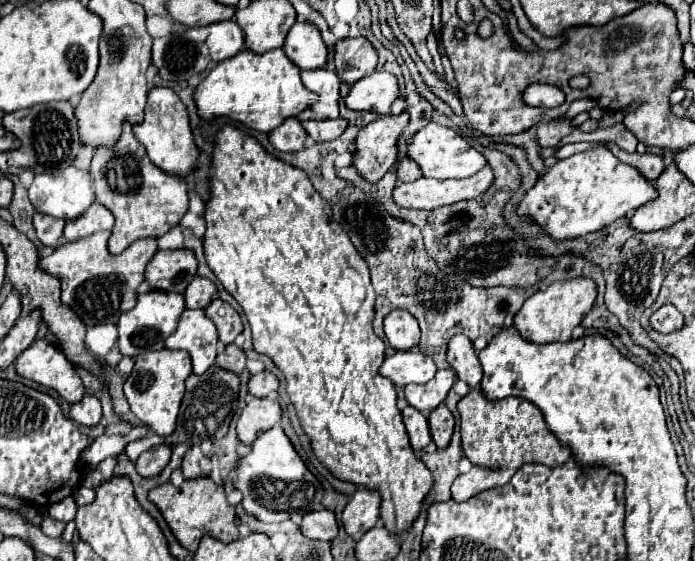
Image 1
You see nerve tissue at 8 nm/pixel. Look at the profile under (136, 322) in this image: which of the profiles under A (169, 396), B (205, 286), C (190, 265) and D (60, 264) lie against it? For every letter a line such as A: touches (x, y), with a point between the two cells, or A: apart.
A: touches (149, 350)
B: touches (183, 300)
C: touches (167, 291)
D: touches (127, 309)

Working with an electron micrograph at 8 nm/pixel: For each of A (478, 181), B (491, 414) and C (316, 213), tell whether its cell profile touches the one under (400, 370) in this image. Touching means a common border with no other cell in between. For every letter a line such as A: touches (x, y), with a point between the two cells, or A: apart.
A: apart
B: apart
C: touches (383, 375)

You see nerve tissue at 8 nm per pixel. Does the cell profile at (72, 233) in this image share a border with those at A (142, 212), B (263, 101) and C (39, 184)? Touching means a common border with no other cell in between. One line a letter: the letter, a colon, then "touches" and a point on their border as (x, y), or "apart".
A: touches (110, 212)
B: apart
C: touches (82, 213)

